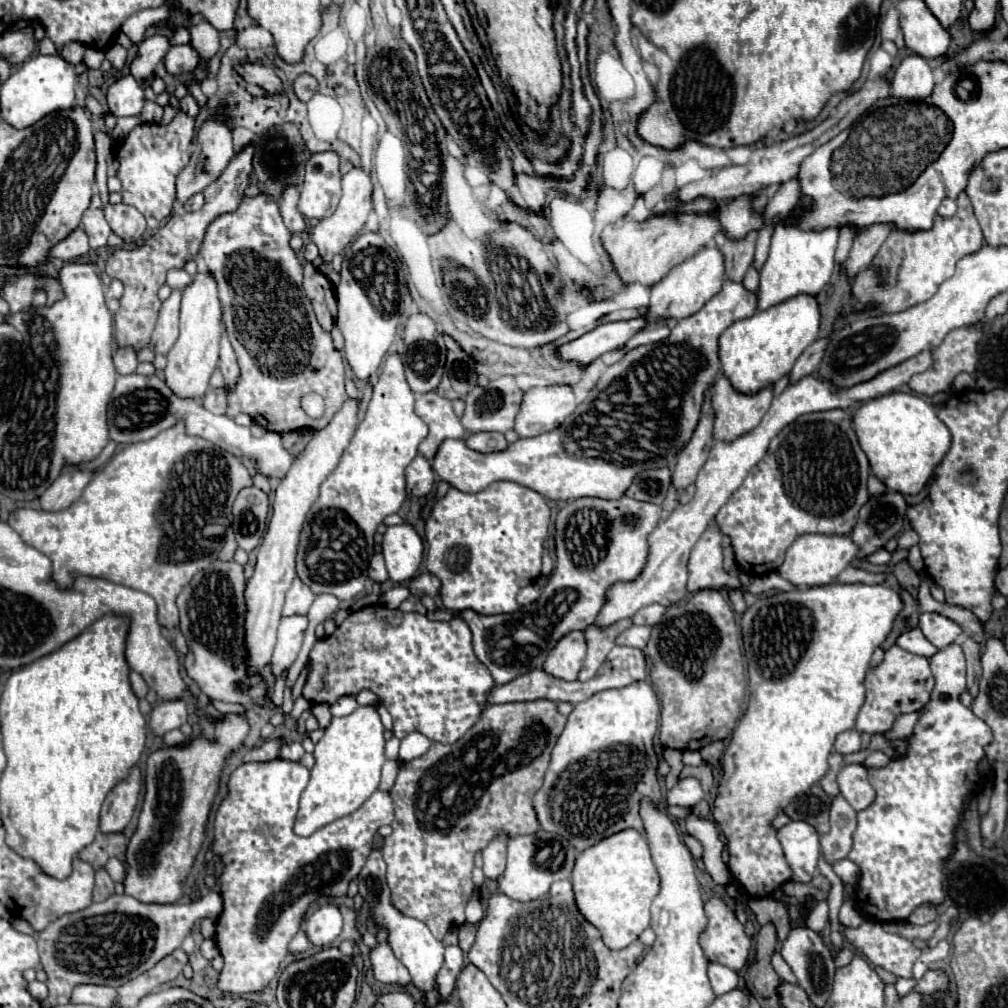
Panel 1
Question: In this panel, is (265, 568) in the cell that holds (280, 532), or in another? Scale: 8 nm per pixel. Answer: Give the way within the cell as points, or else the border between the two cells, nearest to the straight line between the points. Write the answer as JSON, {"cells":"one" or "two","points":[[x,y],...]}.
{"cells":"one","points":[[276,550]]}

